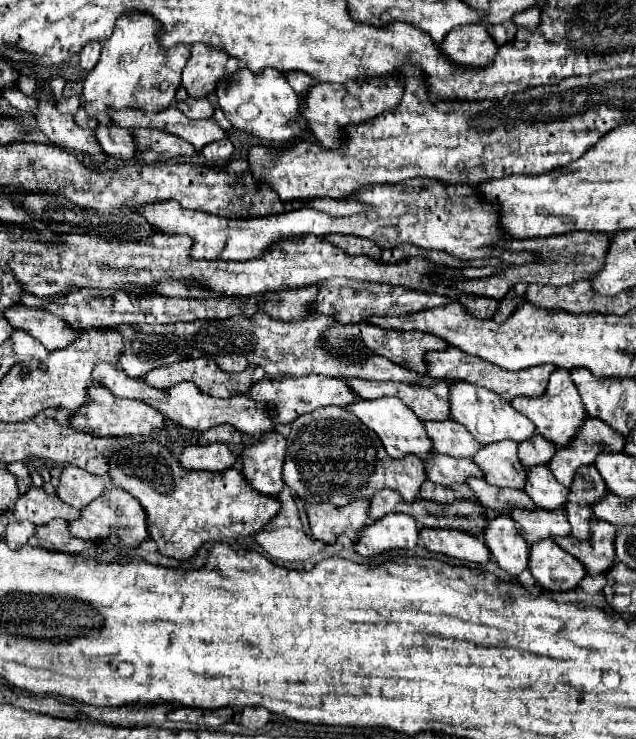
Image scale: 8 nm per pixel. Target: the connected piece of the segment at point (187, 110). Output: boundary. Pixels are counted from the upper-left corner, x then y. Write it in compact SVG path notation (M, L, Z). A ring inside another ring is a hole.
M185 99L177 103L179 111L183 111L189 119L211 119L215 113L215 107L211 105L209 99Z

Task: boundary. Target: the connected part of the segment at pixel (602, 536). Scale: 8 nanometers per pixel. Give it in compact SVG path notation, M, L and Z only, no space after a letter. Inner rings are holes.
M593 519L589 541L577 541L575 537L555 537L555 543L579 559L589 575L605 575L615 563L615 533L615 525Z

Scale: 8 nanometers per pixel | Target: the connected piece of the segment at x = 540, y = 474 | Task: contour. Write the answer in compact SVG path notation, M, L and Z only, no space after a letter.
M549 467L531 469L527 473L525 493L533 499L539 509L545 511L563 511L565 503L569 501L567 489L553 477Z

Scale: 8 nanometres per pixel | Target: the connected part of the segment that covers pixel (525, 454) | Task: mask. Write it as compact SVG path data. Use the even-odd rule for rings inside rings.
M535 433L529 441L519 443L519 459L527 469L539 467L539 465L549 465L555 451L557 451L557 447L551 445L551 441L547 441L539 433Z

